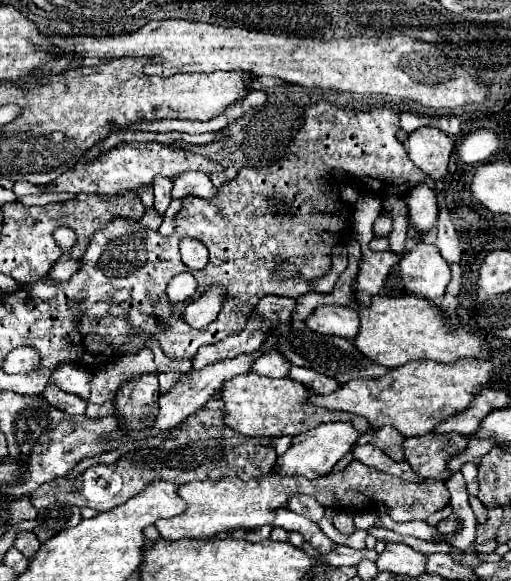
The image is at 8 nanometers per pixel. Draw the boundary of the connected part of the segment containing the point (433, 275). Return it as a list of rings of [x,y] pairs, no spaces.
[[[416,243],[398,263],[404,291],[430,303],[440,299],[450,283],[450,267],[432,243]]]

